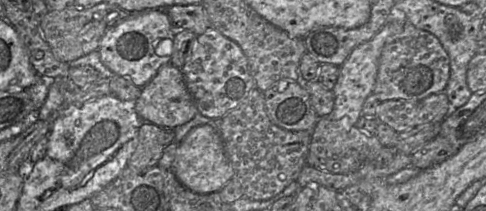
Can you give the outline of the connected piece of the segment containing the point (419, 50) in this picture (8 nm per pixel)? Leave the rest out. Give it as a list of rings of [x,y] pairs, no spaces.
[[[405,21],[402,31],[391,37],[383,47],[373,94],[380,102],[418,101],[443,92],[449,76],[449,56],[440,41],[433,34],[417,29],[409,21]]]

